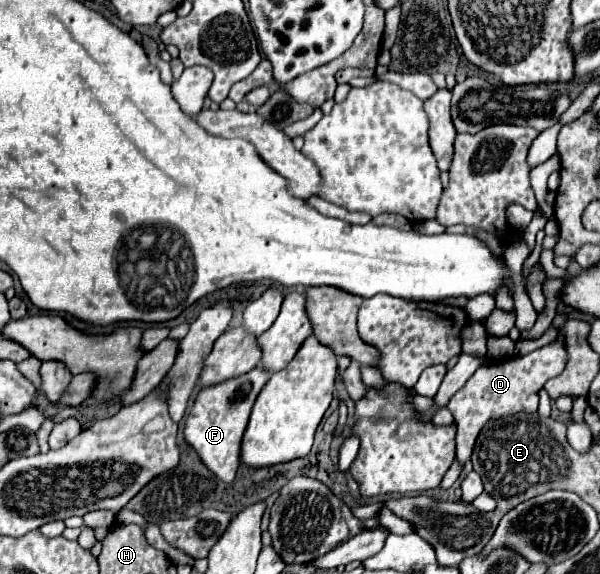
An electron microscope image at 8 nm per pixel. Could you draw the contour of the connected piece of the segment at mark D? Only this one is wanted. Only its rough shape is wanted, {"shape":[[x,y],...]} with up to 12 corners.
{"shape":[[565,334],[481,366],[447,402],[457,460],[489,420],[535,414],[568,360]]}

